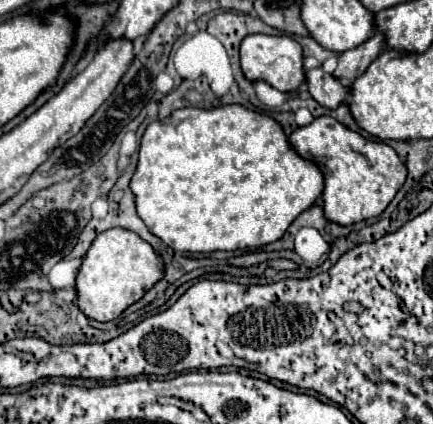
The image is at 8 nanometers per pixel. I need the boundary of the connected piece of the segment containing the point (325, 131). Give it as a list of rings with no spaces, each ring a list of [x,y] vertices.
[[[329,115],[317,117],[313,123],[295,129],[289,135],[289,143],[297,155],[321,169],[325,183],[321,193],[323,215],[327,221],[339,225],[353,225],[381,215],[407,179],[405,163],[389,145],[361,137]]]

